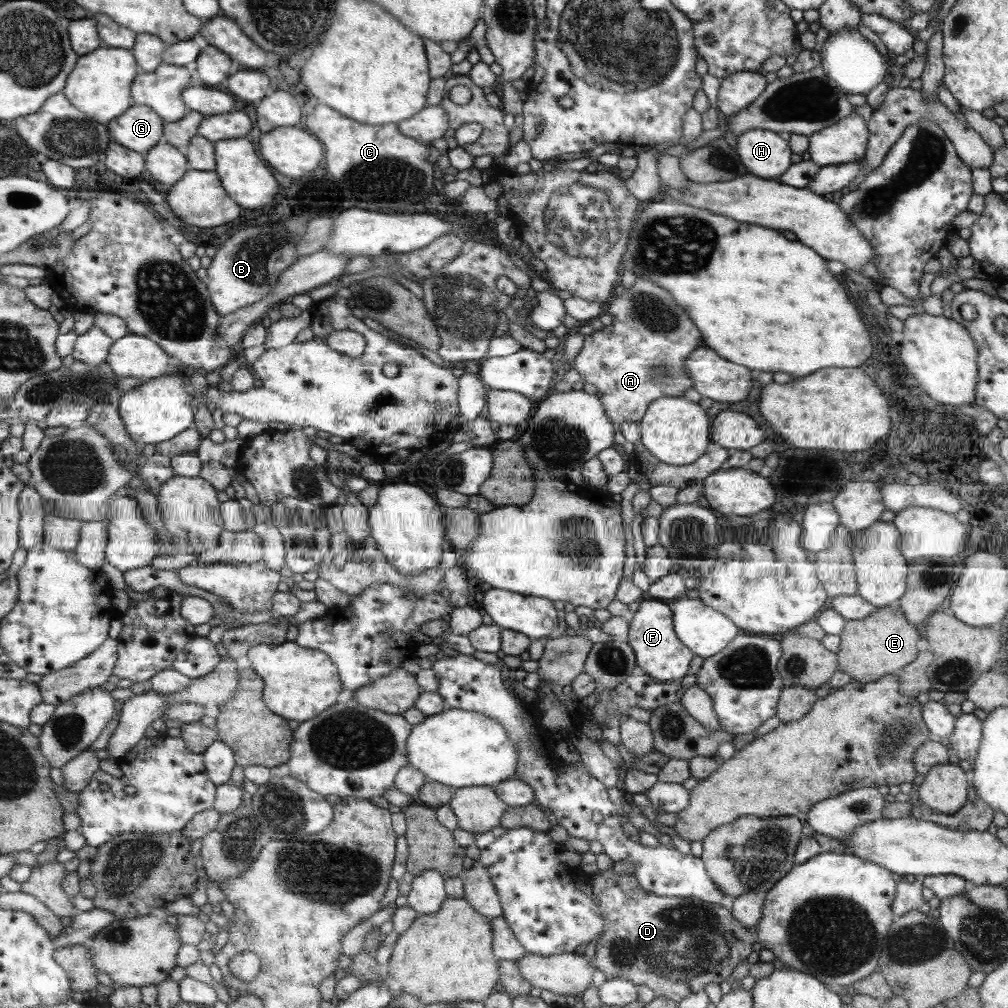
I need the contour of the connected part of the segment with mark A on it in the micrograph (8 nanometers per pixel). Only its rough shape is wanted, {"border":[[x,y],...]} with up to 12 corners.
{"border":[[666,289],[608,301],[571,367],[611,424],[692,387],[697,328]]}

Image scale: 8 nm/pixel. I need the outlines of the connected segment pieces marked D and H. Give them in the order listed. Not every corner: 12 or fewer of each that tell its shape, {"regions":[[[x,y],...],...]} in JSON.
{"regions":[[[595,876],[596,970],[675,1003],[756,942],[725,906]],[[767,129],[737,136],[749,174],[778,179],[790,167],[787,142]]]}

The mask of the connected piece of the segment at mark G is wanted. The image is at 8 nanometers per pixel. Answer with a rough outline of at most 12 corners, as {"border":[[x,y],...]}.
{"border":[[133,104],[107,125],[113,140],[147,154],[164,141],[165,121]]}

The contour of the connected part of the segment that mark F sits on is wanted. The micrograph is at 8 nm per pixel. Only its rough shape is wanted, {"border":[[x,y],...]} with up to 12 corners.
{"border":[[641,599],[625,641],[659,682],[679,680],[693,653],[668,602]]}

